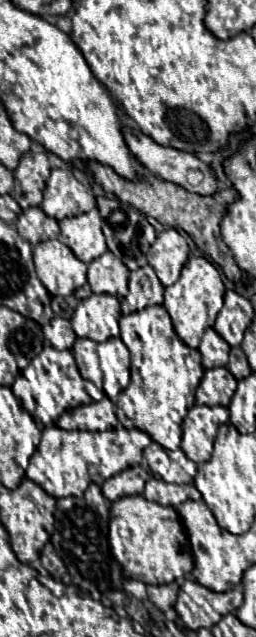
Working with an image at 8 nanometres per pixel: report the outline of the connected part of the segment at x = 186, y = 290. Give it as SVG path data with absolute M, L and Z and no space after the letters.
M191 256L187 260L187 264L181 270L181 278L165 288L165 310L169 312L175 332L179 334L179 338L189 346L189 348L197 348L201 342L203 332L207 330L207 326L213 326L215 316L219 314L224 304L224 295L226 288L221 280L221 274L217 272L217 268L205 260L205 258L195 258Z

